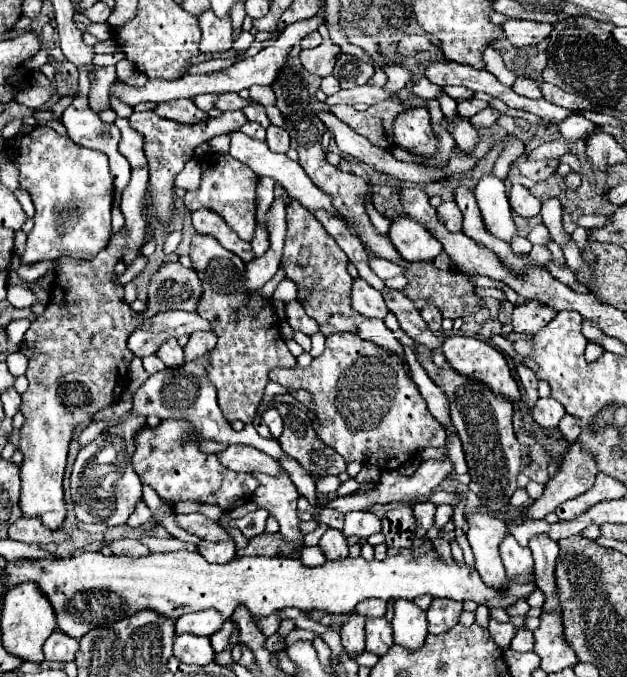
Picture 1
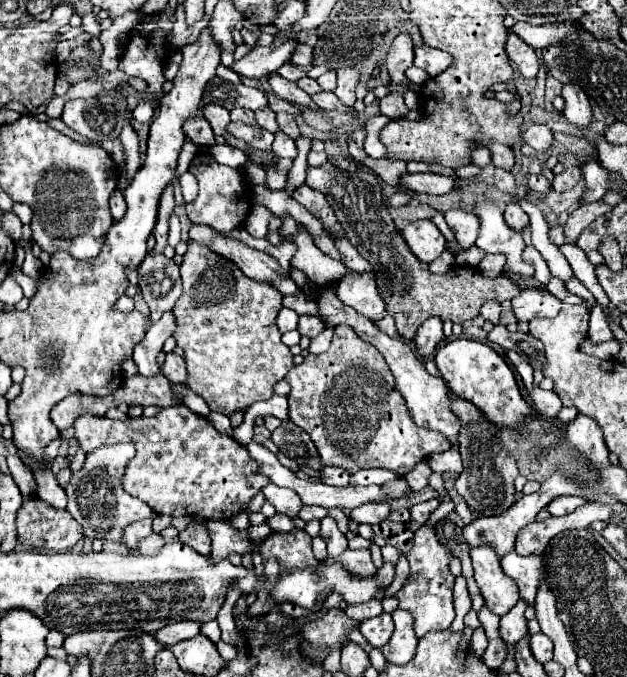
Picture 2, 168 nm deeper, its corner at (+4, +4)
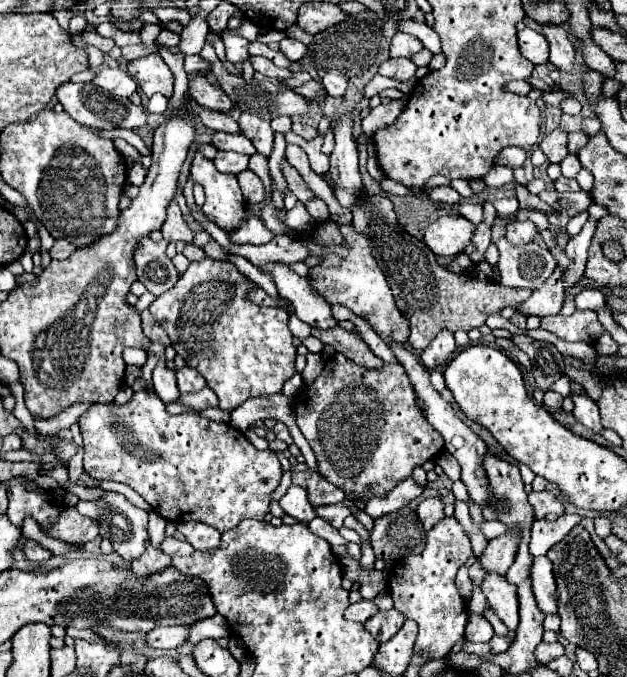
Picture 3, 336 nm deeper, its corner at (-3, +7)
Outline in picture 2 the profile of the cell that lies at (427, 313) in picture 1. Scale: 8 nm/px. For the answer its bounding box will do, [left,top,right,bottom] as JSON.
[414,317,444,357]

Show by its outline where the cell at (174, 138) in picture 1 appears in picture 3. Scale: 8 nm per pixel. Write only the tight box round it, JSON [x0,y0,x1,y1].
[239,112,273,158]

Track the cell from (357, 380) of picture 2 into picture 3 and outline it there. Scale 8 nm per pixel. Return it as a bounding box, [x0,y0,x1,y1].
[295,354,445,504]

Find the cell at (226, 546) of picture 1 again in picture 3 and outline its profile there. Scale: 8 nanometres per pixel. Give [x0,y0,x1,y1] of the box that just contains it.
[179,522,221,550]

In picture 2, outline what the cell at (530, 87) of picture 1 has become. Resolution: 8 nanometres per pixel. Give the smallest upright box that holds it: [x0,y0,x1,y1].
[506,33,540,79]

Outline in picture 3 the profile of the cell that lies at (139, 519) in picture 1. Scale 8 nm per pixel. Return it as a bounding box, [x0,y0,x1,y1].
[131,544,171,578]

